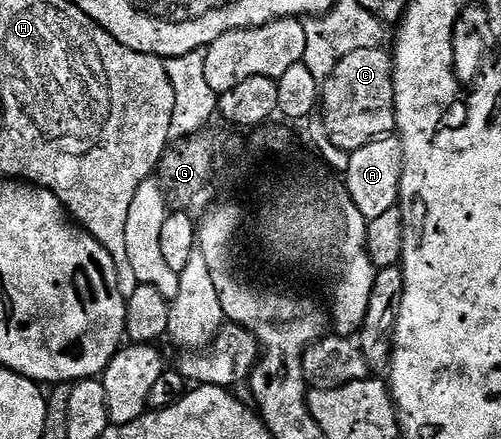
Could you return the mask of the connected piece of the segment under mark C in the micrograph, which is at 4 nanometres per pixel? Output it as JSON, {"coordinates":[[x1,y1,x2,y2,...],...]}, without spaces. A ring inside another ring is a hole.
{"coordinates":[[383,47,357,49,357,53,341,57,341,61,337,61,337,69,333,69,333,73,329,73,329,77,322,80,321,118,337,149,345,149,350,153,369,145,374,139,390,136,395,131,395,68,392,56,385,52]]}

